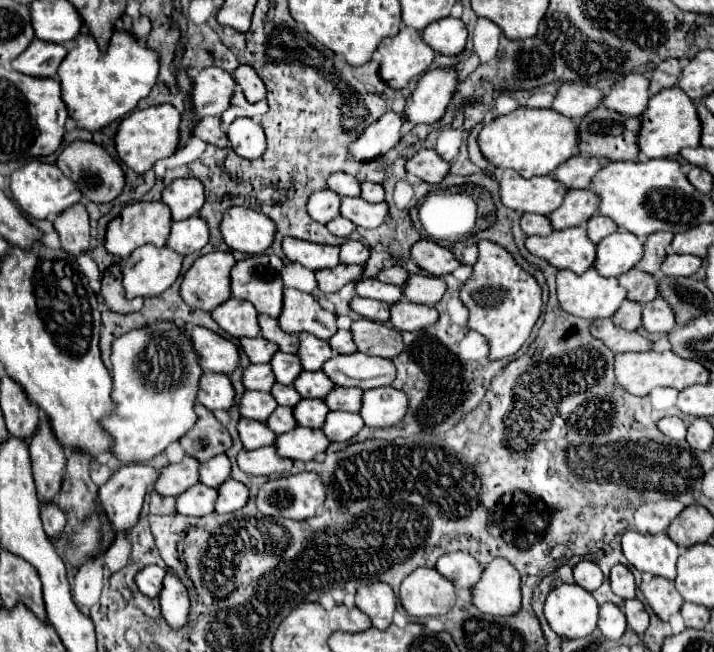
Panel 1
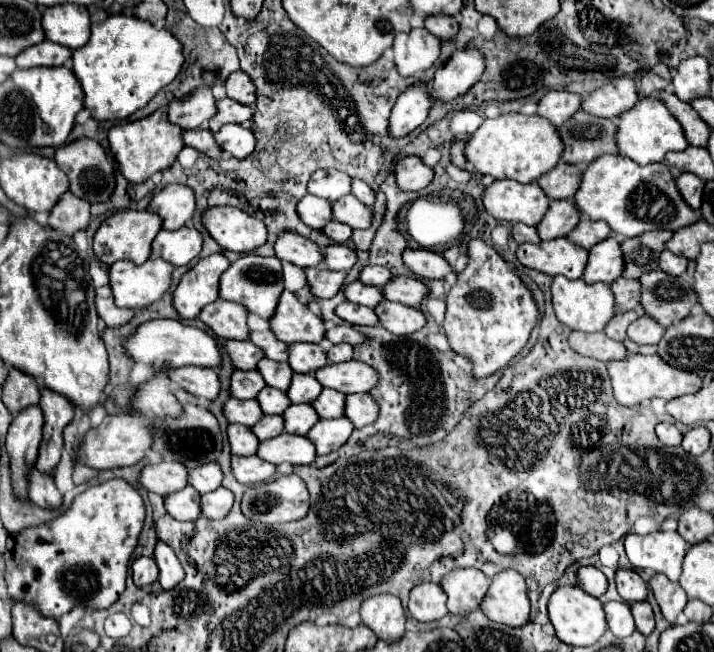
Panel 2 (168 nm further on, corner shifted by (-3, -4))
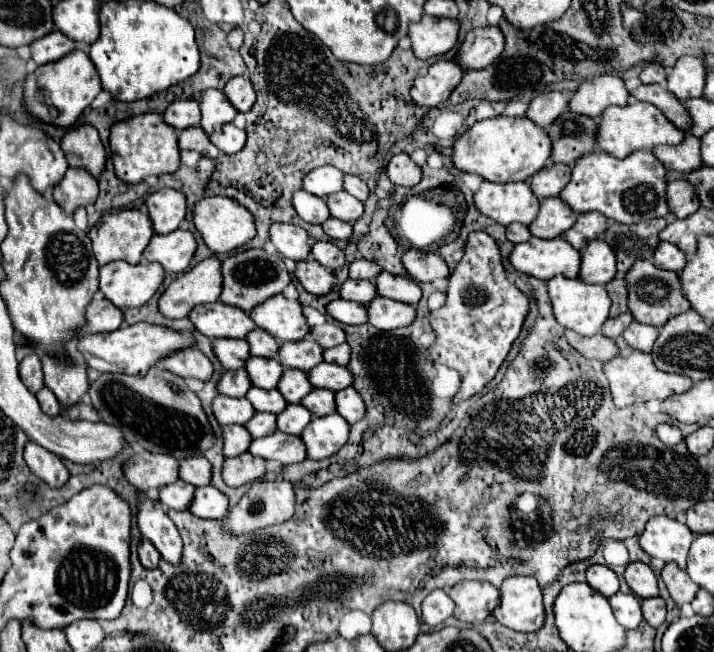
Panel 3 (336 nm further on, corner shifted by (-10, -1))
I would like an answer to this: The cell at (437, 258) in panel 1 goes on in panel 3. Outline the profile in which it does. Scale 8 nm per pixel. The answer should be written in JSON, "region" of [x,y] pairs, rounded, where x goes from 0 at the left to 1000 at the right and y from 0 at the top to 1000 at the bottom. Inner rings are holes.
{"region":[[[571,382],[563,394],[563,406],[569,410],[571,422],[588,434],[605,434],[608,428],[619,428],[630,422],[627,406],[616,391],[591,388],[588,382]]]}

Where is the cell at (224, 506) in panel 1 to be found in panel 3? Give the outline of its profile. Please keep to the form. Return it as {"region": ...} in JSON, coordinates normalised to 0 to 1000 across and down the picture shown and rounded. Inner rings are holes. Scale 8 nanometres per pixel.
{"region":[[[297,744],[275,747],[263,784],[280,796],[311,796],[319,784],[319,765]]]}

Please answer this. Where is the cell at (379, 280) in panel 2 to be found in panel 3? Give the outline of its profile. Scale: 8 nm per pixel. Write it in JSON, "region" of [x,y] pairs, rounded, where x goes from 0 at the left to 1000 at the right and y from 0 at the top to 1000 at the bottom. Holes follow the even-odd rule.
{"region":[[[499,394],[490,403],[490,425],[493,428],[524,428],[532,416],[535,413],[524,400],[515,400],[510,394]]]}

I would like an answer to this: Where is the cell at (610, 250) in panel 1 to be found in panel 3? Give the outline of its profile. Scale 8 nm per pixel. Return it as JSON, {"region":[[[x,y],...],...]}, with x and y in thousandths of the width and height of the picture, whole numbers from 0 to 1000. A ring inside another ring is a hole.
{"region":[[[843,367],[826,370],[812,391],[815,406],[810,425],[815,434],[849,437],[854,428],[863,425],[863,394],[854,376],[849,376],[849,370]]]}

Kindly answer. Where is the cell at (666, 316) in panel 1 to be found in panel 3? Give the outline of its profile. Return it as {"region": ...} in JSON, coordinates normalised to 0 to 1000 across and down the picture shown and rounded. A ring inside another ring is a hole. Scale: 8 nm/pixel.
{"region":[[[888,492],[874,511],[871,517],[877,520],[877,526],[885,532],[885,535],[894,535],[899,541],[910,541],[919,517],[922,517],[922,505],[910,502],[910,498],[899,498],[894,492]]]}

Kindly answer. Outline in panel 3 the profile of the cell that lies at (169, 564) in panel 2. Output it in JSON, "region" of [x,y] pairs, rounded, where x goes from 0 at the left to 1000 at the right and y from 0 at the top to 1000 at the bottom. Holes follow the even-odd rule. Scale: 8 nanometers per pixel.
{"region":[[[193,753],[190,805],[199,824],[210,827],[232,860],[246,867],[255,857],[255,827],[246,805],[227,781],[227,771],[207,762],[202,753]]]}

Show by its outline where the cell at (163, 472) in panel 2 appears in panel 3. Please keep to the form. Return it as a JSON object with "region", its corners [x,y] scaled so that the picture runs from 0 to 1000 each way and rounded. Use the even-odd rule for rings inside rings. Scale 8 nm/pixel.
{"region":[[[210,692],[185,698],[179,707],[174,707],[171,722],[174,732],[196,753],[224,750],[227,744],[249,738],[249,707],[244,701]]]}

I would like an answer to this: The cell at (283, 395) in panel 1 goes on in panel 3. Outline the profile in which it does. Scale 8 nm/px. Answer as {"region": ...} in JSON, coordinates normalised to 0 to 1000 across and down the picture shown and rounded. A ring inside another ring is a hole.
{"region":[[[353,594],[347,603],[345,603],[345,612],[356,621],[359,630],[364,633],[395,633],[395,627],[401,624],[401,615],[395,615],[395,606],[389,603],[389,597],[381,597],[381,600],[370,600],[370,597],[361,597],[361,594]]]}

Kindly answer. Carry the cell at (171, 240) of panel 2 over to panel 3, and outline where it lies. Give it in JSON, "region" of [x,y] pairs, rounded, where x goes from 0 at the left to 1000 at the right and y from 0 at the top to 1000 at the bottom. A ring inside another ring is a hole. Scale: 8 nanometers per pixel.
{"region":[[[246,351],[235,360],[216,360],[202,382],[204,400],[218,400],[232,419],[255,419],[263,413],[266,397],[275,385],[275,367],[266,354]]]}

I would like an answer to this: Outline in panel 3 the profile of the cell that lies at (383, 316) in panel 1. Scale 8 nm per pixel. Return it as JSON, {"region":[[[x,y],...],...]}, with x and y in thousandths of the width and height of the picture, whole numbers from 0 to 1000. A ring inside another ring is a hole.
{"region":[[[471,459],[457,468],[457,480],[465,483],[471,492],[485,495],[485,498],[504,498],[513,495],[513,474],[504,465],[496,462],[482,462]]]}

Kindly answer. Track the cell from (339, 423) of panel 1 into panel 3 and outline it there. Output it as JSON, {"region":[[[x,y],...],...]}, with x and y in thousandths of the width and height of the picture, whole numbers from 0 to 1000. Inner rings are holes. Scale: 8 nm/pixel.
{"region":[[[473,633],[457,640],[437,640],[420,673],[429,683],[429,701],[448,707],[468,698],[487,676],[487,649]]]}

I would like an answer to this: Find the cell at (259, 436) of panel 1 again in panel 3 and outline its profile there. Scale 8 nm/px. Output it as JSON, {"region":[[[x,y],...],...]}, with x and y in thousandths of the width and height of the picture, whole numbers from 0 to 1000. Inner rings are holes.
{"region":[[[314,652],[311,655],[314,673],[314,701],[333,701],[347,692],[350,686],[350,664],[345,664],[342,652]]]}

